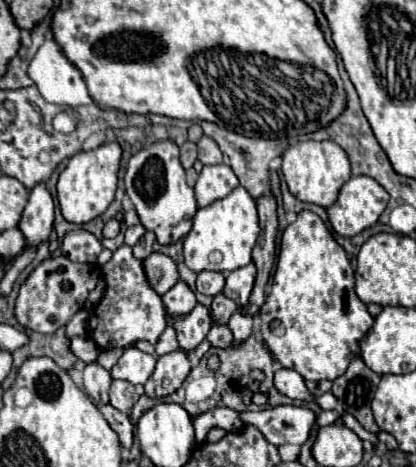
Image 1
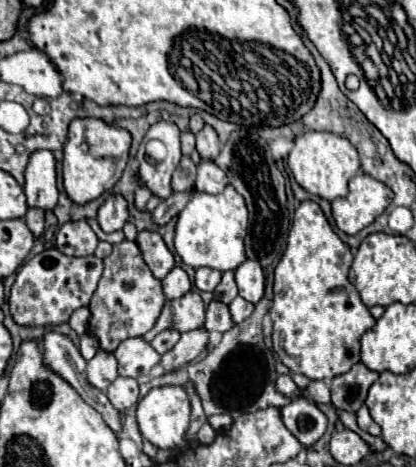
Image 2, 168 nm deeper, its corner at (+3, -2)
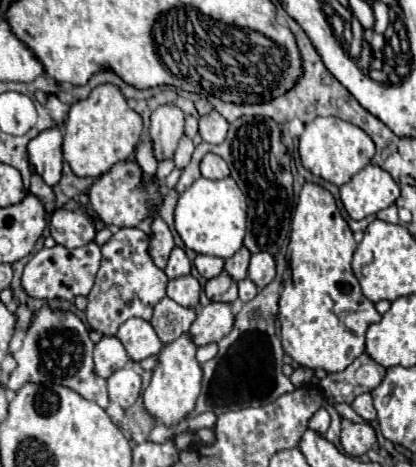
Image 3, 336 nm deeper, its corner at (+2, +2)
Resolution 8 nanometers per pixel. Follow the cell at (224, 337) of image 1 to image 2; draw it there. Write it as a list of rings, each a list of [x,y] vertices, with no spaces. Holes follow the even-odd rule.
[[[211,301],[207,307],[207,319],[205,319],[205,327],[207,331],[219,331],[225,333],[233,327],[231,321],[231,313],[229,313],[229,305],[223,305],[221,301]]]

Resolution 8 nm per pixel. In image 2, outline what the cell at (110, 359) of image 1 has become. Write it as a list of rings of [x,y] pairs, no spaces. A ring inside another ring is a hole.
[[[191,289],[191,293],[185,293],[179,299],[169,299],[165,301],[165,307],[161,311],[159,321],[155,327],[145,335],[147,341],[152,341],[153,337],[163,331],[163,329],[177,329],[181,333],[203,327],[205,321],[205,305],[197,289]]]

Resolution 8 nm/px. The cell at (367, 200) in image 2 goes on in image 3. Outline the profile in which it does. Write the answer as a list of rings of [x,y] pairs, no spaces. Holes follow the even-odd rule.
[[[372,163],[340,187],[340,199],[344,203],[344,209],[354,221],[360,221],[394,205],[398,197],[400,187],[390,177],[390,173]]]

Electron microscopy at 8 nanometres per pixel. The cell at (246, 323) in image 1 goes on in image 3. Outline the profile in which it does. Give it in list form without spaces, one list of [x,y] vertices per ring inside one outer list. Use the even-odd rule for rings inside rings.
[[[244,279],[244,281],[238,283],[238,295],[240,295],[240,301],[242,301],[242,303],[252,301],[252,299],[256,297],[256,293],[258,293],[258,289],[252,285],[252,281]]]

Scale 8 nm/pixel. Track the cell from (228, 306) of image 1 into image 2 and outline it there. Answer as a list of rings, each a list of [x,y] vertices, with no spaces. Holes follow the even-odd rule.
[[[225,271],[225,273],[223,273],[223,279],[221,279],[221,283],[215,287],[213,295],[215,295],[217,301],[223,301],[223,303],[231,303],[231,301],[237,297],[235,271]]]

